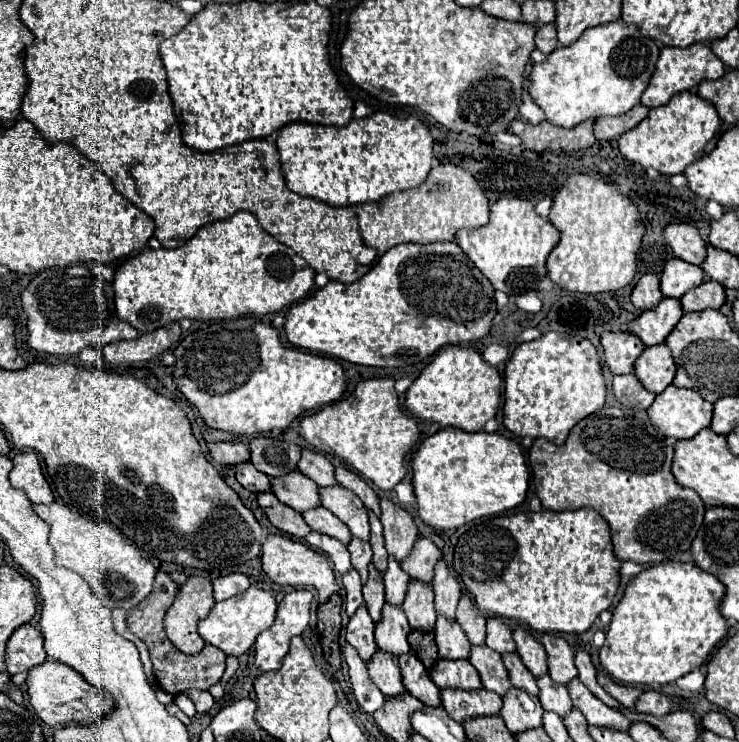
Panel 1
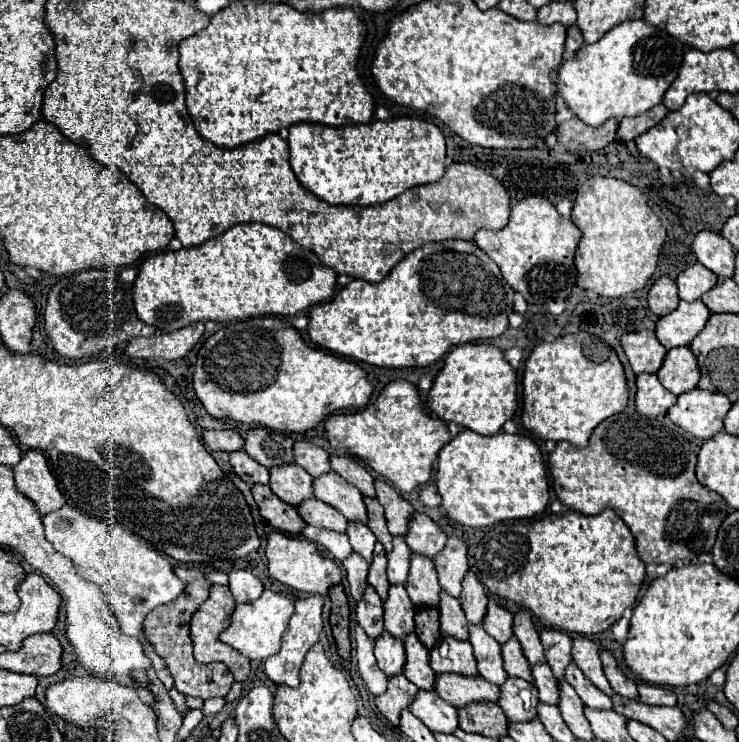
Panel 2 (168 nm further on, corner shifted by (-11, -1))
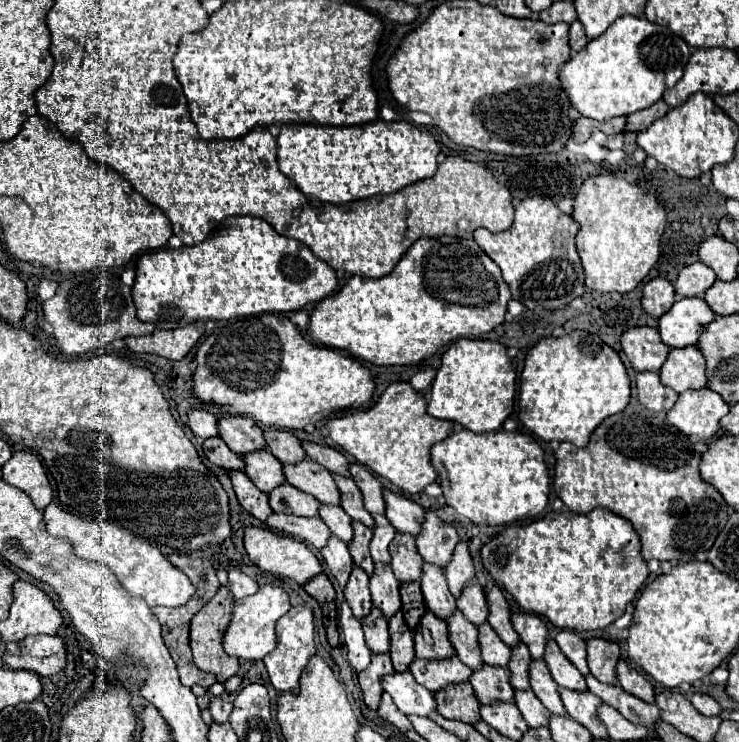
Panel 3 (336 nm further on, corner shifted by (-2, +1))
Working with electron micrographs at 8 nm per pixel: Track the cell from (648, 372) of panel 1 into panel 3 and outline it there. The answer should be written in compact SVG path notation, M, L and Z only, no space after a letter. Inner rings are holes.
M698 347L672 349L660 369L660 381L666 387L672 387L676 393L684 393L688 389L704 389L708 387L704 361L706 359Z

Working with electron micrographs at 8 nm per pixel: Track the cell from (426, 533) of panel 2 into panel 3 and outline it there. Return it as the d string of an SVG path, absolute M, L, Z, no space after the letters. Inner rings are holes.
M384 489L384 501L386 501L384 515L394 525L396 531L410 533L410 535L416 535L420 531L420 525L424 519L424 509L418 503L414 503L414 501L406 499L404 495L394 493L390 489Z

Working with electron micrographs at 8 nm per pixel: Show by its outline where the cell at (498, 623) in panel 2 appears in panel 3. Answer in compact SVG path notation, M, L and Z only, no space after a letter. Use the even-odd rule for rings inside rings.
M472 579L470 583L466 583L466 587L462 589L462 595L456 599L456 607L464 613L464 617L470 623L474 625L486 623L486 597L478 579Z

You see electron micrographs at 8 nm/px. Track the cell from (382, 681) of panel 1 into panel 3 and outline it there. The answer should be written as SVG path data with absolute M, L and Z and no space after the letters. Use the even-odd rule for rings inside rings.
M378 607L370 609L370 615L362 619L366 645L372 653L388 653L390 651L390 637L388 637L388 619L378 611Z

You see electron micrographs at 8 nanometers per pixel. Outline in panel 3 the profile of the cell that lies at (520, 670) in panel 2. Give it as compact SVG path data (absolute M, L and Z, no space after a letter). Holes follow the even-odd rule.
M482 623L482 627L478 627L478 643L480 643L484 663L508 667L510 647L502 643L502 639L496 635L496 631L488 623Z

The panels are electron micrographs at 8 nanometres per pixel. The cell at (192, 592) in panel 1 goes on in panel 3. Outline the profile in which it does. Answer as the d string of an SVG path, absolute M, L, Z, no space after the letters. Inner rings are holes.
M220 587L220 591L214 595L214 599L210 599L210 603L206 607L202 607L202 611L198 611L198 615L194 615L192 627L190 627L190 645L192 645L196 667L202 671L214 673L218 683L226 683L232 675L236 675L236 671L240 667L238 659L226 655L226 651L222 647L222 635L226 633L232 611L234 611L234 597L228 587Z

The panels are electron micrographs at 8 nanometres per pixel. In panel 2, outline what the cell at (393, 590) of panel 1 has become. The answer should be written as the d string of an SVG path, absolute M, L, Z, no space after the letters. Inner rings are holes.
M393 537L393 551L387 555L387 559L389 559L389 567L387 567L389 583L405 585L411 567L411 551L407 549L407 543L401 537Z

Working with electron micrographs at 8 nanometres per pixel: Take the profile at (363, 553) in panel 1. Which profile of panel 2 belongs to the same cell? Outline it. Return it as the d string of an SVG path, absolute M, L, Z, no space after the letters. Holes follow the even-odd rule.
M349 523L347 535L349 535L351 547L355 549L355 553L359 553L367 563L371 563L373 561L373 547L375 547L377 539L369 531L369 527L361 525L361 523Z

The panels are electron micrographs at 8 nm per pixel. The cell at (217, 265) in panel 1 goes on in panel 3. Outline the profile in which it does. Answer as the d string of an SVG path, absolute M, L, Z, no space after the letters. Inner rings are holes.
M228 217L218 225L216 231L212 231L210 237L198 245L144 253L136 265L132 299L138 319L150 321L158 329L178 329L200 319L233 320L262 313L298 311L308 303L322 301L334 293L336 287L336 271L330 269L300 241L278 235L260 217Z

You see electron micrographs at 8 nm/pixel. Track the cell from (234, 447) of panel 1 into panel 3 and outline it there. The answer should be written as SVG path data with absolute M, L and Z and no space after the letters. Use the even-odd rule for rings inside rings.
M192 409L188 411L188 427L198 439L208 439L208 437L218 437L218 427L216 427L216 417L210 411L204 409Z

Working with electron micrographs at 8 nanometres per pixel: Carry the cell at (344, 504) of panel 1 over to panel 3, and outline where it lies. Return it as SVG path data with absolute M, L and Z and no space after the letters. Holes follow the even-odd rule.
M302 459L294 465L286 463L284 475L290 485L302 489L304 493L310 493L320 503L332 503L332 505L340 503L340 493L332 479L332 473L326 467L314 463L312 459Z

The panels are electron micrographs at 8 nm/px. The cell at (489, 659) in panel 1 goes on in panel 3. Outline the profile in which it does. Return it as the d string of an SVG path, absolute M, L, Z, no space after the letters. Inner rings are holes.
M458 609L454 611L454 615L450 615L450 619L446 619L446 623L448 623L450 643L454 645L458 659L470 669L482 667L482 657L478 647L478 629Z

